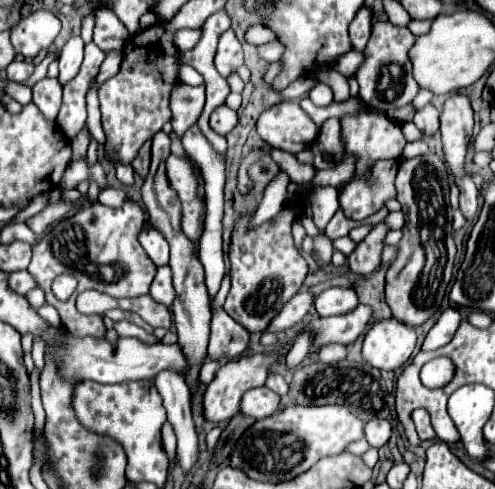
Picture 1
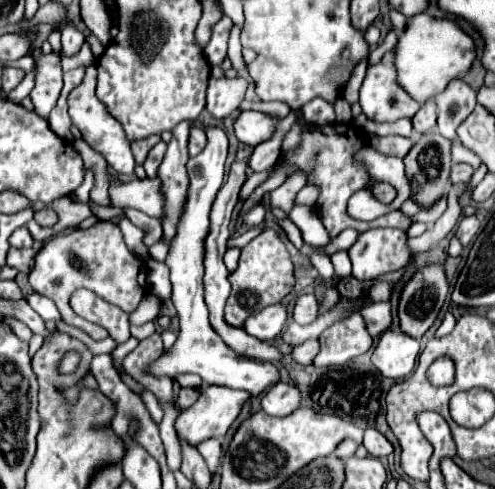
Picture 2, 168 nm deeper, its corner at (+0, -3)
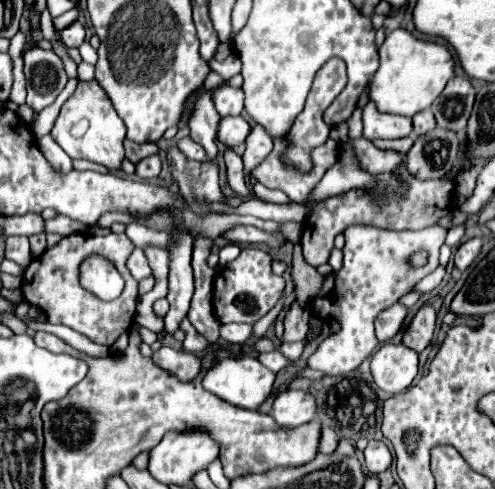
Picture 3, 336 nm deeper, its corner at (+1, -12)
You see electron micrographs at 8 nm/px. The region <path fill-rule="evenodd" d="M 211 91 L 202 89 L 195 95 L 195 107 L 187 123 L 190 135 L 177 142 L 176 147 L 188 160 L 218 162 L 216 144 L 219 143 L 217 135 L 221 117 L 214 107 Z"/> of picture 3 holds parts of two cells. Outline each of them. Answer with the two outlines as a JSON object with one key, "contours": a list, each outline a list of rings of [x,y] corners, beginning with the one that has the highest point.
{"contours":[[[[202,89],[201,92],[195,95],[195,107],[187,124],[190,128],[189,137],[202,146],[207,161],[216,163],[219,154],[216,144],[219,143],[217,135],[221,117],[214,107],[211,91]]],[[[190,137],[180,138],[177,142],[177,146],[179,151],[181,151],[181,155],[186,156],[188,160],[194,161],[207,161],[207,156],[205,151],[203,151],[202,146],[200,144],[194,142]]]]}

